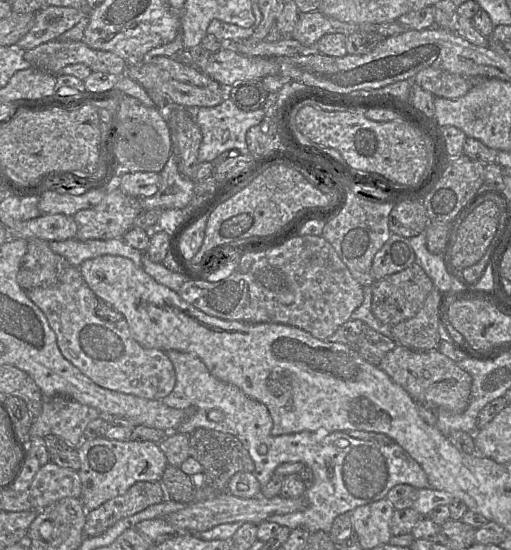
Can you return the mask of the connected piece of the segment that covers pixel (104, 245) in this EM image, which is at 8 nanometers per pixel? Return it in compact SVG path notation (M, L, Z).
M76 238L64 241L49 242L51 250L62 256L70 266L79 267L85 260L102 255L126 257L142 268L142 253L140 250L126 244L122 238L108 240L80 241Z

